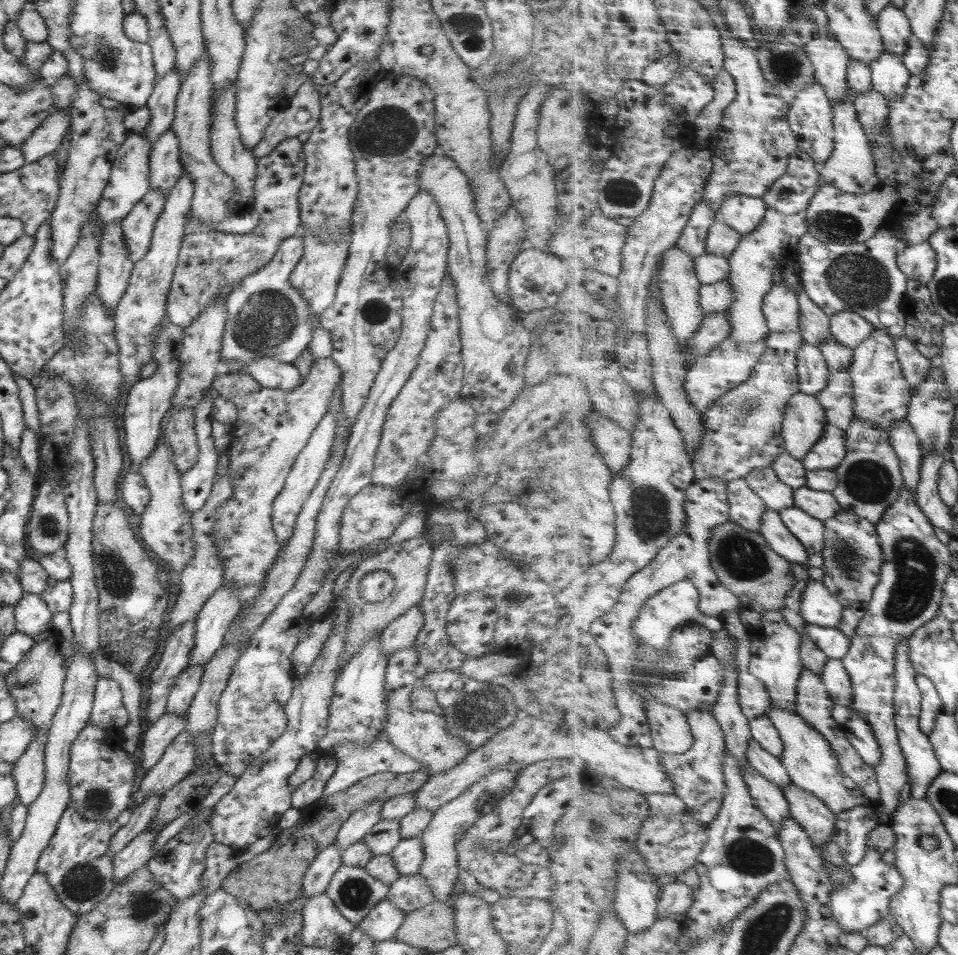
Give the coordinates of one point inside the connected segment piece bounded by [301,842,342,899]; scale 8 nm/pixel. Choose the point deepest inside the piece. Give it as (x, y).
(316, 880)

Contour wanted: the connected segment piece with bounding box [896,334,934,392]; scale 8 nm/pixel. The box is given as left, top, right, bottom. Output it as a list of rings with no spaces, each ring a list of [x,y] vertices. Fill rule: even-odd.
[[[905,334],[898,337],[897,353],[903,363],[904,374],[911,382],[913,392],[930,376],[934,362],[927,355],[920,352],[917,344]]]

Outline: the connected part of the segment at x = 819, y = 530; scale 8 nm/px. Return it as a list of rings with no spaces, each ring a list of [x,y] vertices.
[[[799,507],[784,509],[781,513],[790,531],[811,552],[810,565],[823,568],[826,564],[823,550],[827,548],[827,522]]]

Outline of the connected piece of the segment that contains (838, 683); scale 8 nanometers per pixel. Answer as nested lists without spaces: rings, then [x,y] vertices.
[[[831,658],[825,666],[822,678],[836,705],[853,706],[855,686],[844,659]]]

